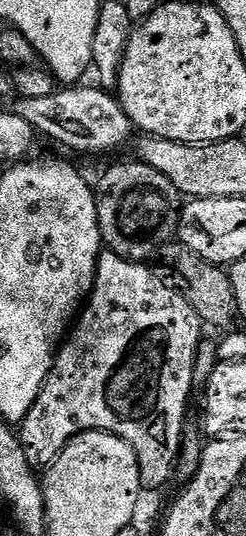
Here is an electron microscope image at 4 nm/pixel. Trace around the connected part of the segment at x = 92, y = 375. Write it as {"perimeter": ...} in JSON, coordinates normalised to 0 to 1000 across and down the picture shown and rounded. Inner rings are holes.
{"perimeter":[[[439,466],[402,474],[378,545],[346,560],[293,616],[240,646],[211,688],[130,763],[114,763],[65,804],[98,853],[114,853],[126,871],[199,871],[240,841],[325,808],[435,804],[537,830],[569,868],[577,905],[598,918],[650,914],[691,886],[699,894],[711,884],[760,795],[756,757],[772,752],[772,728],[797,722],[789,668],[805,662],[809,640],[829,632],[829,604],[724,543],[703,543],[593,498],[606,496],[492,483]]]}

